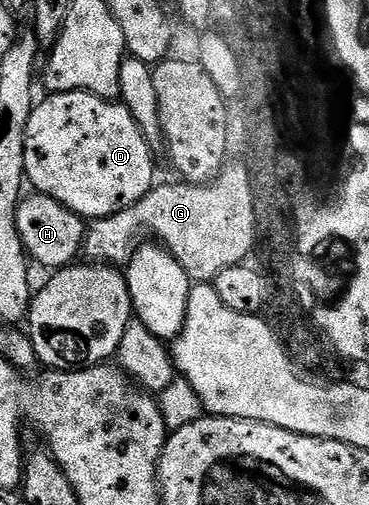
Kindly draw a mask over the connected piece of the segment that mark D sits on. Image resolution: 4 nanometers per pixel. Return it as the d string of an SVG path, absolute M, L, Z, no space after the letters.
M56 92L46 97L48 100L40 99L38 103L32 107L31 117L27 123L25 130L25 170L27 171L25 180L28 185L31 184L36 193L41 196L52 196L57 202L61 202L69 210L73 210L78 216L83 217L84 221L94 222L103 220L107 216L117 214L121 210L125 210L129 206L133 206L137 202L141 202L141 198L145 198L145 194L149 194L157 183L155 177L155 160L151 154L153 152L152 145L147 143L145 137L141 134L141 130L137 126L137 122L122 102L115 100L102 100L100 96L95 96L91 92Z

